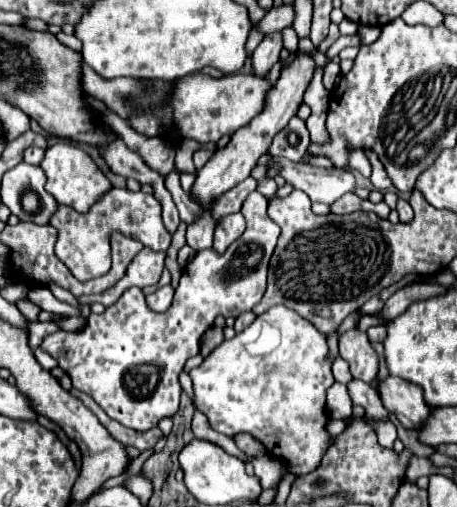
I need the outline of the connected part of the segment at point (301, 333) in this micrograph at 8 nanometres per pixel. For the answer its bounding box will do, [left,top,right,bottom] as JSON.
[189,305,335,475]

